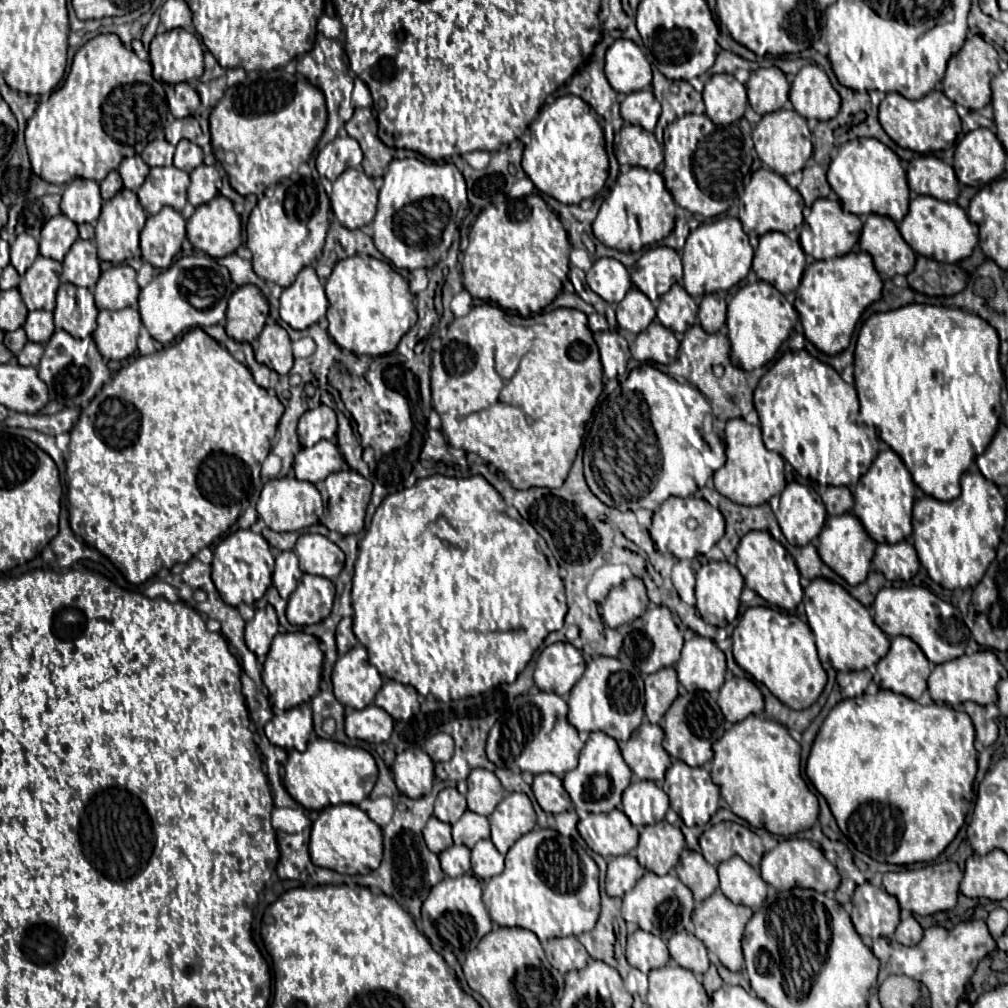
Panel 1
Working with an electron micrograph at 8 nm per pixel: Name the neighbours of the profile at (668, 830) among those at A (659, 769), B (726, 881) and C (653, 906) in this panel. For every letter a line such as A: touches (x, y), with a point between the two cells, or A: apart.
A: apart
B: apart
C: touches (657, 873)

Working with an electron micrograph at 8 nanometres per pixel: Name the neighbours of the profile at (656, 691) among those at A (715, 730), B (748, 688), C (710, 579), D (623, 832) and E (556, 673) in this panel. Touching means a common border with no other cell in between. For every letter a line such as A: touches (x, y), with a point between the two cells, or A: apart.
A: touches (670, 705)
B: apart
C: apart
D: apart
E: apart

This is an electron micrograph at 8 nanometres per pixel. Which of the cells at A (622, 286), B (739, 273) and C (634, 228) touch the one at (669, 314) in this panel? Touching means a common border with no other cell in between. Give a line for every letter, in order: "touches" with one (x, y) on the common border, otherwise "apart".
A: apart
B: touches (688, 292)
C: apart

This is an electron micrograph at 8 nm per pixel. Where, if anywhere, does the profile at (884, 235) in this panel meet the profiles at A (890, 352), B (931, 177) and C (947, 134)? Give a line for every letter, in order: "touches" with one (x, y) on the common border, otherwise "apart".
A: apart
B: apart
C: apart

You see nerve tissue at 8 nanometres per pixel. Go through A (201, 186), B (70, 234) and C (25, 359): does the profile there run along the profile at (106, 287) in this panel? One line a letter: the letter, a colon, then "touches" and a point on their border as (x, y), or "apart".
A: apart
B: apart
C: apart

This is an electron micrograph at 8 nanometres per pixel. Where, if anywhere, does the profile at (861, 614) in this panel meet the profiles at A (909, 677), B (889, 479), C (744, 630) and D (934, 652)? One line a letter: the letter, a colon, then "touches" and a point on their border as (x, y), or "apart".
A: touches (885, 655)
B: apart
C: touches (814, 642)
D: touches (878, 625)

